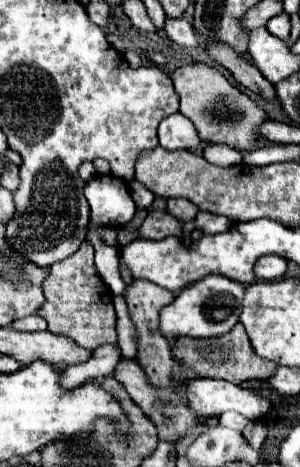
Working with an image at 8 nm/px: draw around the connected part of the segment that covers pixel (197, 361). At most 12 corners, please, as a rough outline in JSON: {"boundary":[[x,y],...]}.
{"boundary":[[228,335],[176,337],[172,355],[198,377],[264,381],[278,365]]}

